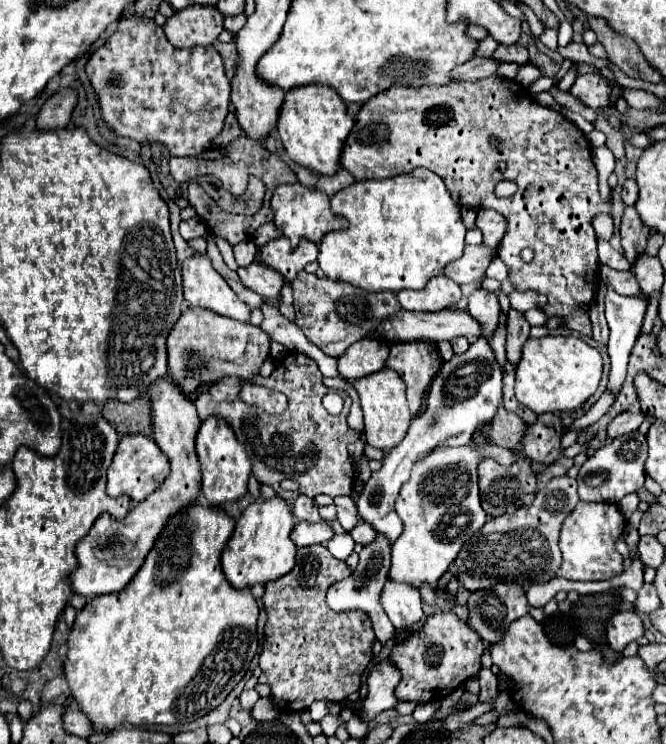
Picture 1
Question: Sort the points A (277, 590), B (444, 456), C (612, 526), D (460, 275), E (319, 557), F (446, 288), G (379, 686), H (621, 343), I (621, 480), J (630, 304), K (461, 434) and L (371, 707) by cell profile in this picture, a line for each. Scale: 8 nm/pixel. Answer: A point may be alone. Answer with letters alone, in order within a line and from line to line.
A E
B
C
D
F
G L
H J
I
K

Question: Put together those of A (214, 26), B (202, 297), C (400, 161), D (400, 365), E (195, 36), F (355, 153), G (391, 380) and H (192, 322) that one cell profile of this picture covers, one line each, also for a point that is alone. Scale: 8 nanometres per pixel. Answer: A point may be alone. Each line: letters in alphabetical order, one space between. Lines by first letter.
A E
B
C F
D
G
H

